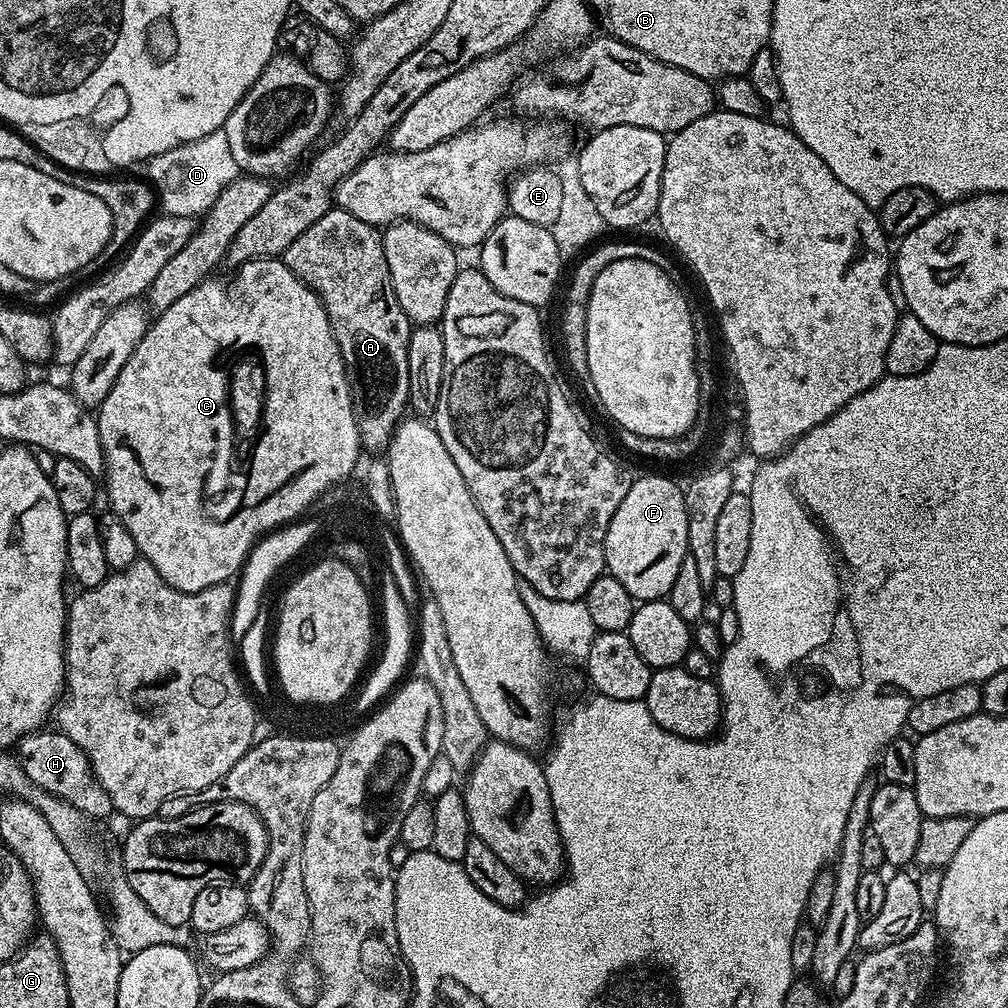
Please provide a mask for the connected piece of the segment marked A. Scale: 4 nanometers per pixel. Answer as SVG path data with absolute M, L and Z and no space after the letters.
M333 206L326 214L322 214L322 218L318 218L318 222L314 222L314 226L310 226L310 230L306 230L306 234L290 242L282 259L286 267L324 303L332 333L336 336L344 359L361 445L365 449L387 449L388 443L392 441L392 435L396 433L396 427L405 419L410 408L407 344L414 328L402 306L398 306L398 298L392 289L390 266L386 262L381 229L375 224L362 222L362 218L354 218L354 214L346 210Z

